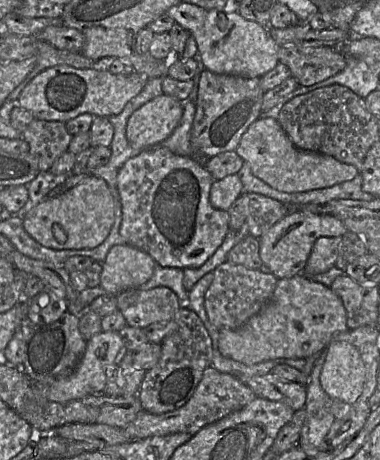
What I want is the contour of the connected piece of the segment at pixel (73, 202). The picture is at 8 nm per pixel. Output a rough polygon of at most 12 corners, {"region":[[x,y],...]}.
{"region":[[89,175],[23,217],[55,249],[92,249],[108,237],[115,201]]}

